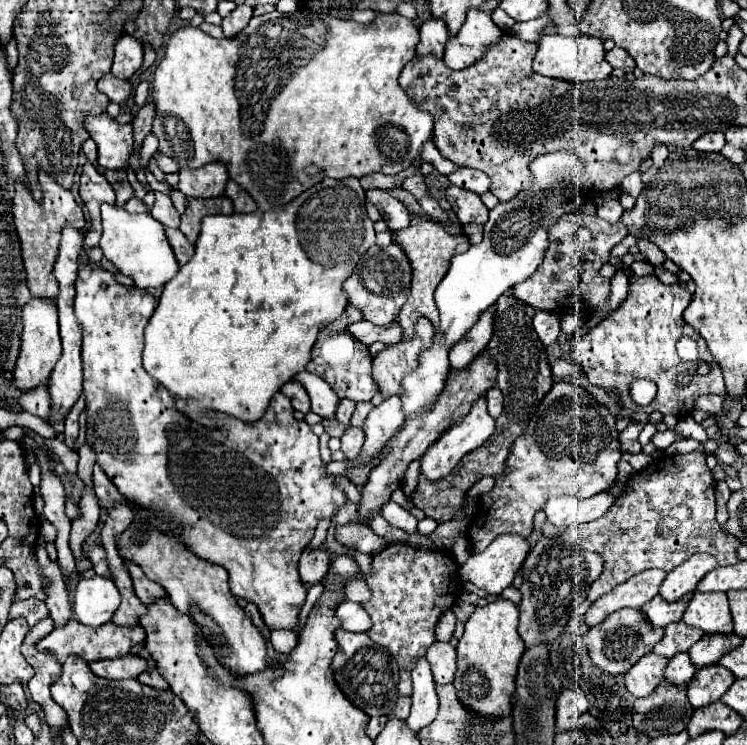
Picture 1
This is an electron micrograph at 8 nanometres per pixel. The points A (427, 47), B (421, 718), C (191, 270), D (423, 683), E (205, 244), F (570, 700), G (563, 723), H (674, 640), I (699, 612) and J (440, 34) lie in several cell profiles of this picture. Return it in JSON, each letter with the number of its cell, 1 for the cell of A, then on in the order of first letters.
{"A":1,"B":2,"C":3,"D":2,"E":3,"F":4,"G":4,"H":5,"I":6,"J":1}

